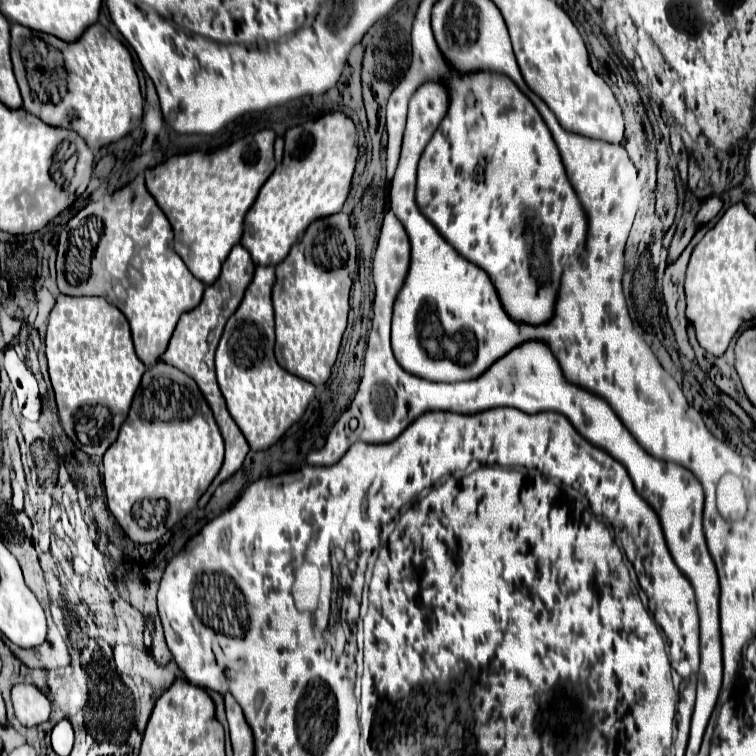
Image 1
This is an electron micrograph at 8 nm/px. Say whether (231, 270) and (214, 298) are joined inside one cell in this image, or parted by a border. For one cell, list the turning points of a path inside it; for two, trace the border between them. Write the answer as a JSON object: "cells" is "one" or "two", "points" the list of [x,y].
{"cells":"one","points":[[222,284]]}

